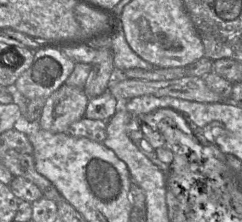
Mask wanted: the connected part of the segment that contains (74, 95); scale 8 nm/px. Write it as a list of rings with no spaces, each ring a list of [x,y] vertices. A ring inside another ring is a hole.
[[[64,83],[45,100],[39,121],[41,129],[66,133],[72,123],[84,117],[88,100],[84,88]]]

